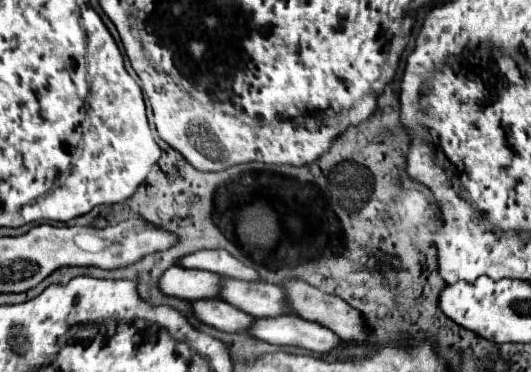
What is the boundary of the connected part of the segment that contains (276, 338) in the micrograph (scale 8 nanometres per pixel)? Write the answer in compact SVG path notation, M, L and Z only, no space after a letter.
M295 315L255 319L249 327L249 333L273 345L293 345L317 353L329 353L339 345L339 337L335 333Z

